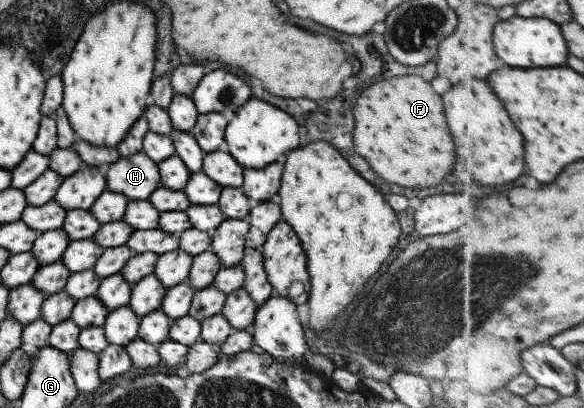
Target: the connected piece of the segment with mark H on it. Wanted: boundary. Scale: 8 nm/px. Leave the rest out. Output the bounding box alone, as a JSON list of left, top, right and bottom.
[105,151,161,201]

